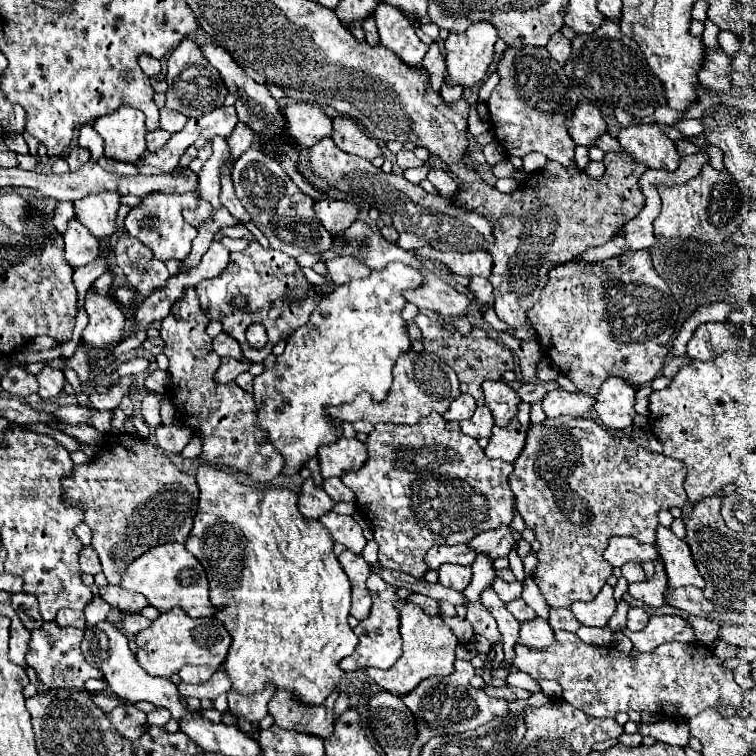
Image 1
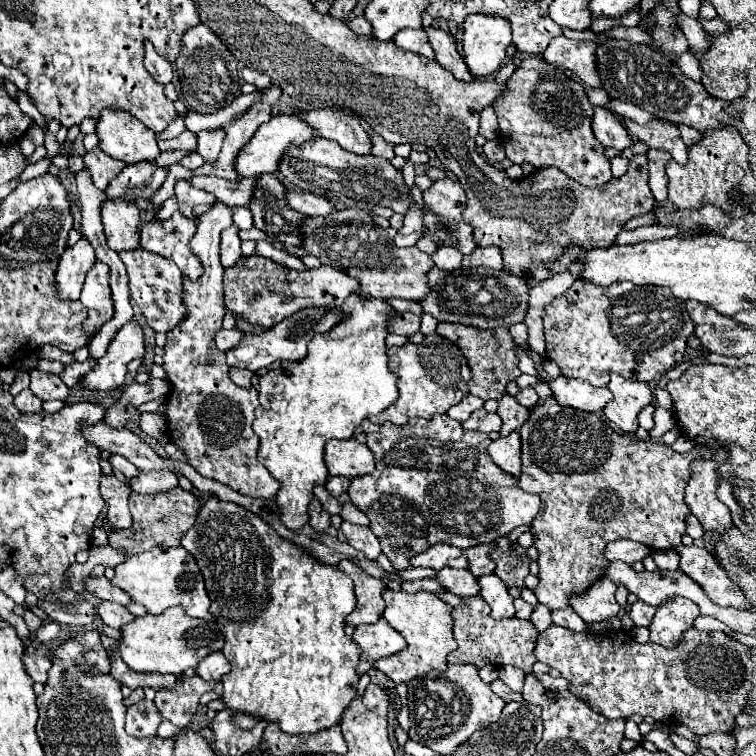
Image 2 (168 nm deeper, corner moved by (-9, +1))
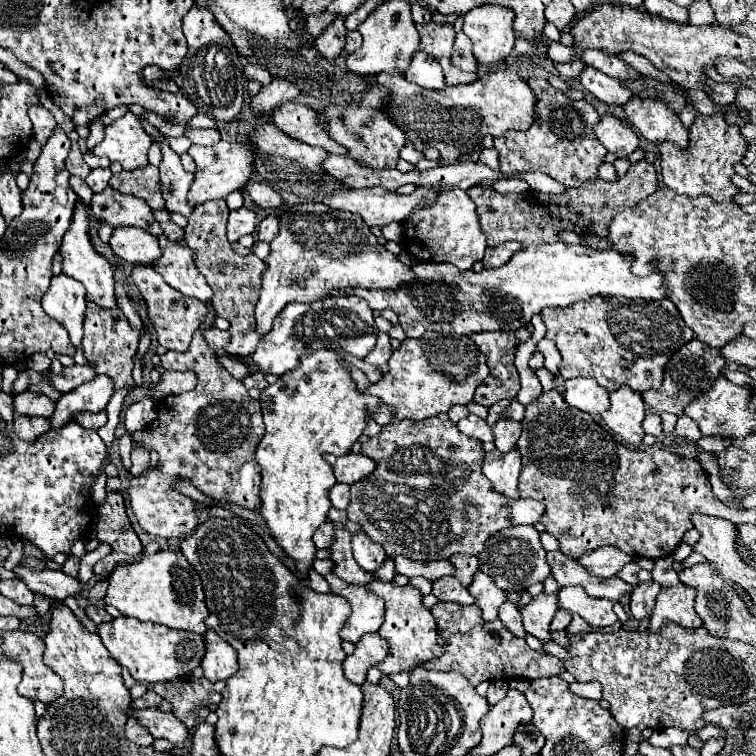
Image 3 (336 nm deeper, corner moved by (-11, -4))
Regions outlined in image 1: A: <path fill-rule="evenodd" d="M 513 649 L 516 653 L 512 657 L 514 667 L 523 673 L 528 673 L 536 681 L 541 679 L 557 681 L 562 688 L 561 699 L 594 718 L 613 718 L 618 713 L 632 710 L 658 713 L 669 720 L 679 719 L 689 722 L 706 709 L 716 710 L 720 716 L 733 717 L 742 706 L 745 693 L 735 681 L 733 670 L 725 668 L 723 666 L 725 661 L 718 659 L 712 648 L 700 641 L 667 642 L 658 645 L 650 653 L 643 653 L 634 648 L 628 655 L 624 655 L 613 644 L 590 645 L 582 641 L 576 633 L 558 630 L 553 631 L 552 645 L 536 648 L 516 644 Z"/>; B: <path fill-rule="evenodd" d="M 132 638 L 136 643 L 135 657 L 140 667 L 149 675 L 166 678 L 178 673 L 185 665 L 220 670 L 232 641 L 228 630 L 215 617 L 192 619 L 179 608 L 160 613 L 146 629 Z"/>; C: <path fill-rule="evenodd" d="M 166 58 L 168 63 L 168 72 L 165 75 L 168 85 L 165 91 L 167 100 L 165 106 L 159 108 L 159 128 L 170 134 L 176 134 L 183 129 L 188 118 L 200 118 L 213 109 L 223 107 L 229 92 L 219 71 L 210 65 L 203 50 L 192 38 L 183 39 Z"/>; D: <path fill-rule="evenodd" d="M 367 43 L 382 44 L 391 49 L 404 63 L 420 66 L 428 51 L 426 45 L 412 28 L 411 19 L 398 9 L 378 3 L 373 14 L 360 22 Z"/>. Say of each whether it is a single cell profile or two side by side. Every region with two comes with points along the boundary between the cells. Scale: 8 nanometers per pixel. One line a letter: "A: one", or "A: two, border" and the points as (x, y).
A: one
B: one
C: two, border (165, 106), (179, 110), (189, 117)
D: two, border (373, 14), (376, 29), (380, 43)

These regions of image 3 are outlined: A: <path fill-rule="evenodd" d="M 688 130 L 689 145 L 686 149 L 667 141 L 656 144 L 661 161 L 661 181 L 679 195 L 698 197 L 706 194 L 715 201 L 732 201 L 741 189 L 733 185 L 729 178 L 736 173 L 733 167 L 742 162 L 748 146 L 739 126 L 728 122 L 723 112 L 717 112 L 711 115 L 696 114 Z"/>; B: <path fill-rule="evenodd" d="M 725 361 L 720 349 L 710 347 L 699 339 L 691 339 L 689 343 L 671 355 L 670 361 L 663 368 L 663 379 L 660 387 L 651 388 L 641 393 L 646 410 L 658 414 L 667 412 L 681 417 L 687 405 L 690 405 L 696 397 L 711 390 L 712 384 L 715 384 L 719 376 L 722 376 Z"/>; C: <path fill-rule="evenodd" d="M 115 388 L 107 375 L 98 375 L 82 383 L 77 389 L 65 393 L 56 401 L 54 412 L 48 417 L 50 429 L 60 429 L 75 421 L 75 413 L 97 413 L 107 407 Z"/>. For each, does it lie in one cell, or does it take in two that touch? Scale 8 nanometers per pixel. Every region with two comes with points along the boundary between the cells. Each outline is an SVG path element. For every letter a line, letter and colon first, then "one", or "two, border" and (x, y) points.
A: one
B: one
C: one

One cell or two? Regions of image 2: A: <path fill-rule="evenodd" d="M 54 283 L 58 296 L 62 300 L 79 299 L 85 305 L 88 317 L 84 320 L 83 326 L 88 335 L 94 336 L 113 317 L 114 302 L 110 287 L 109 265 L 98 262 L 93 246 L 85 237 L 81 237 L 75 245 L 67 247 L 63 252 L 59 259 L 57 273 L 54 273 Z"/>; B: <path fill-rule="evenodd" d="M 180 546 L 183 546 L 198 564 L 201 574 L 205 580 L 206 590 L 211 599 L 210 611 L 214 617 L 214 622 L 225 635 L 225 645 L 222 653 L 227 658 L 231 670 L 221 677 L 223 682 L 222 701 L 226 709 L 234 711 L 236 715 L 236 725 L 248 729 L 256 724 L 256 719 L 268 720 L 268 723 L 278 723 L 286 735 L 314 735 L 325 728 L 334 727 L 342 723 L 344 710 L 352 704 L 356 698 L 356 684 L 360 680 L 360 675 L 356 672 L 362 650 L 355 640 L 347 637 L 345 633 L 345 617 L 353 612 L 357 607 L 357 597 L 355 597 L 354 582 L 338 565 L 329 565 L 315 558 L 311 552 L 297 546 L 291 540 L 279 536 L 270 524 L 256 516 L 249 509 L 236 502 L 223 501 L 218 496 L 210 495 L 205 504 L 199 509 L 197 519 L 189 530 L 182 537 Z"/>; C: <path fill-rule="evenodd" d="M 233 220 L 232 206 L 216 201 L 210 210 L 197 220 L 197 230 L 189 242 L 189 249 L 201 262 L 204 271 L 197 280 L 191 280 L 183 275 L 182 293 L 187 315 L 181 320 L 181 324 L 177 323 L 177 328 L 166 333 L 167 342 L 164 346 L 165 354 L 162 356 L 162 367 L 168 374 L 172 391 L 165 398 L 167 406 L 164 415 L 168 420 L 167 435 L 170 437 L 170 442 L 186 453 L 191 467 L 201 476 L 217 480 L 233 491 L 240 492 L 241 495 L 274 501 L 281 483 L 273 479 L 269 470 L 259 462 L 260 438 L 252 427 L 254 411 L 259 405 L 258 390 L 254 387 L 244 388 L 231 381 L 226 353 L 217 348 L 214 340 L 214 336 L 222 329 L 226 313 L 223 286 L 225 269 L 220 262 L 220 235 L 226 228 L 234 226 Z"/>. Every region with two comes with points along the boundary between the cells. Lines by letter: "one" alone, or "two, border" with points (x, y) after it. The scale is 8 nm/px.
A: two, border (97, 262), (86, 272), (79, 298)
B: one
C: one

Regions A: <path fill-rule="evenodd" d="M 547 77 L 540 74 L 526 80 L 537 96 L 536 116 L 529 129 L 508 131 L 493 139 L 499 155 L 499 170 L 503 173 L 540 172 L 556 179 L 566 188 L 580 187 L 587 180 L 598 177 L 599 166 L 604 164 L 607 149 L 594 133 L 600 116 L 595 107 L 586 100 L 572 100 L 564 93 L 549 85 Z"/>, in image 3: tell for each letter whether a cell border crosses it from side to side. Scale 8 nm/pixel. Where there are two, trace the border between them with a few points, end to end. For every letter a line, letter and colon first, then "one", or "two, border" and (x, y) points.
A: one

